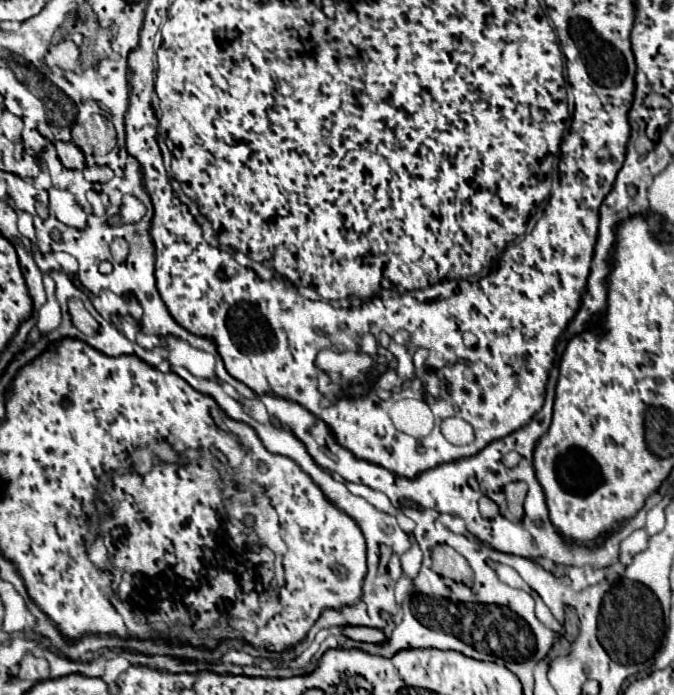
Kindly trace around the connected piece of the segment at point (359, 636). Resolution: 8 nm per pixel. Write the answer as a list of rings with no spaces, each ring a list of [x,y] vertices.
[[[341,626],[339,628],[347,638],[357,640],[357,642],[383,642],[385,634],[377,628],[367,628],[367,626]]]

